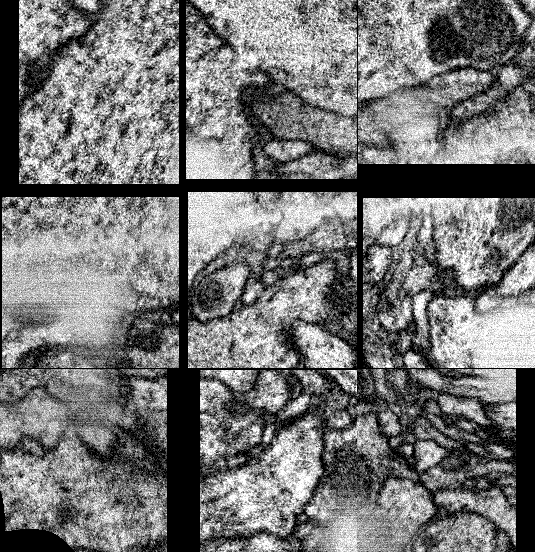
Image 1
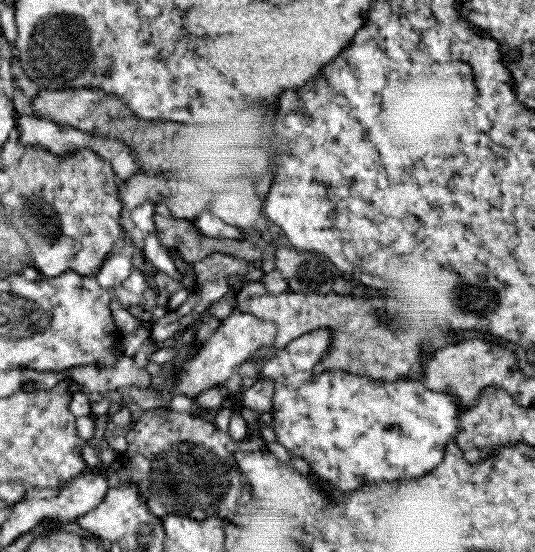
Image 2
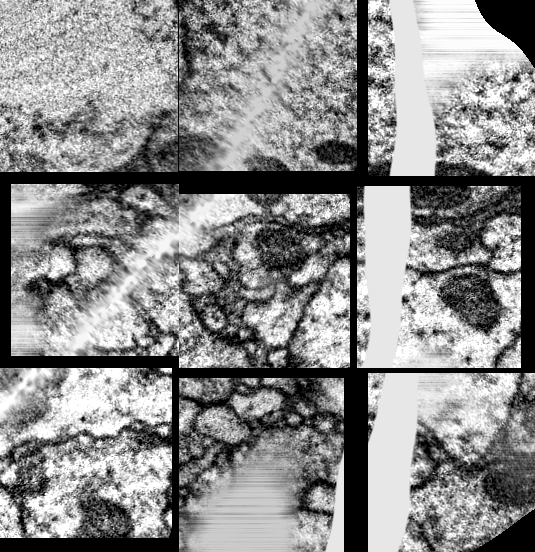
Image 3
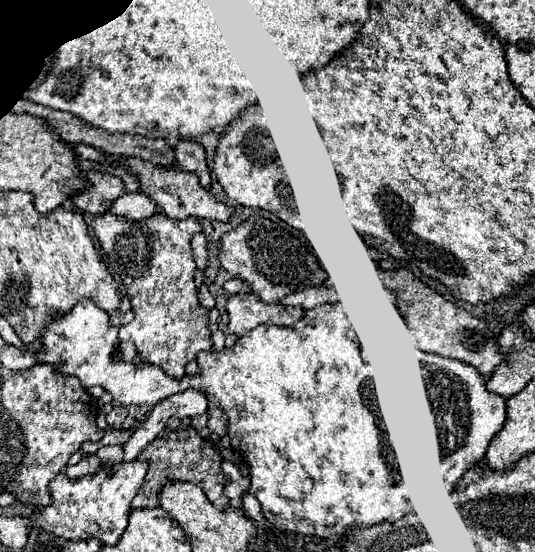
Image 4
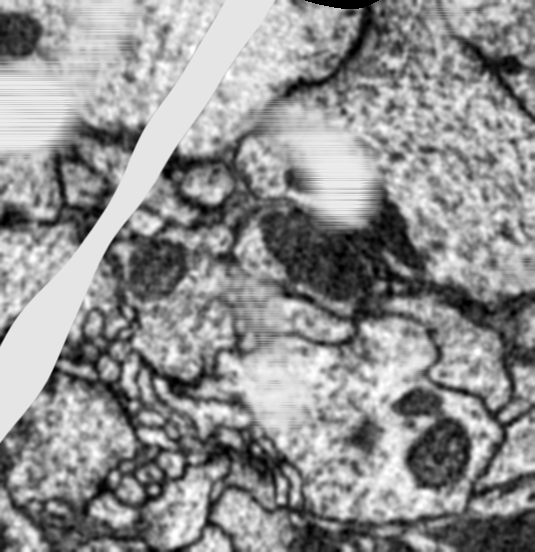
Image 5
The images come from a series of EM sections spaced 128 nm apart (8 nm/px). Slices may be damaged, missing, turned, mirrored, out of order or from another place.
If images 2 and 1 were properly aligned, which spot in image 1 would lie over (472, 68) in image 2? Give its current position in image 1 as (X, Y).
(82, 74)

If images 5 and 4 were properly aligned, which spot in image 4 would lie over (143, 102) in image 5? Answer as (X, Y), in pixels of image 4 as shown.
(158, 115)

